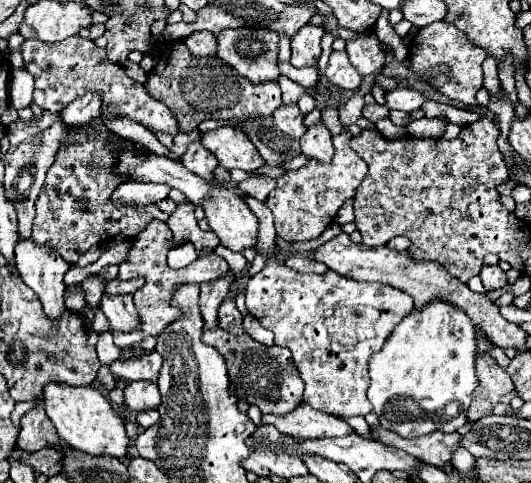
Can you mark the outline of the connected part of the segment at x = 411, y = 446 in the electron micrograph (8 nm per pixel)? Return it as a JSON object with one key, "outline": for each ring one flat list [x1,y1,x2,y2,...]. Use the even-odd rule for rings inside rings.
{"outline":[[381,425,373,427,371,431,377,441,403,449,409,455,415,455,421,461,431,463,435,467,453,463,453,453,455,453,455,449,459,449,459,439,461,439,459,433,441,433,441,431,423,435,423,437,415,437,415,439,403,439,397,433,383,429]]}

